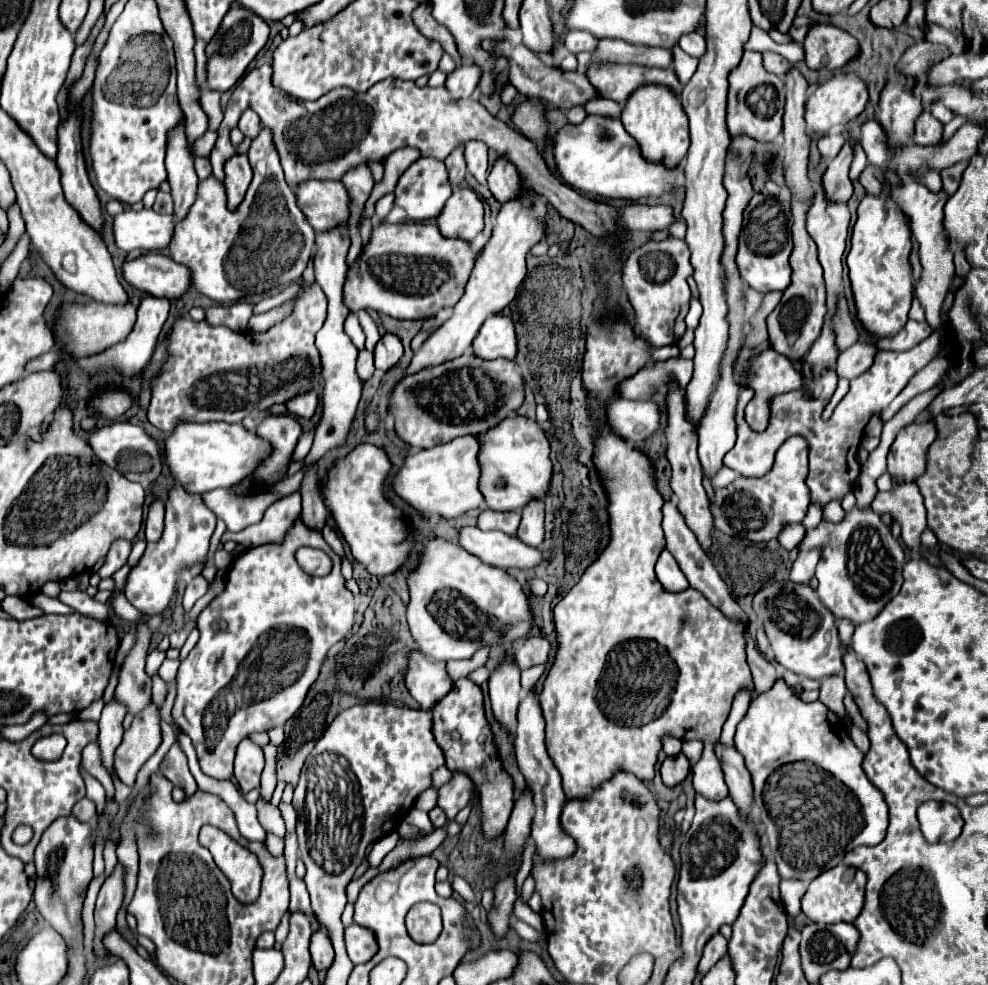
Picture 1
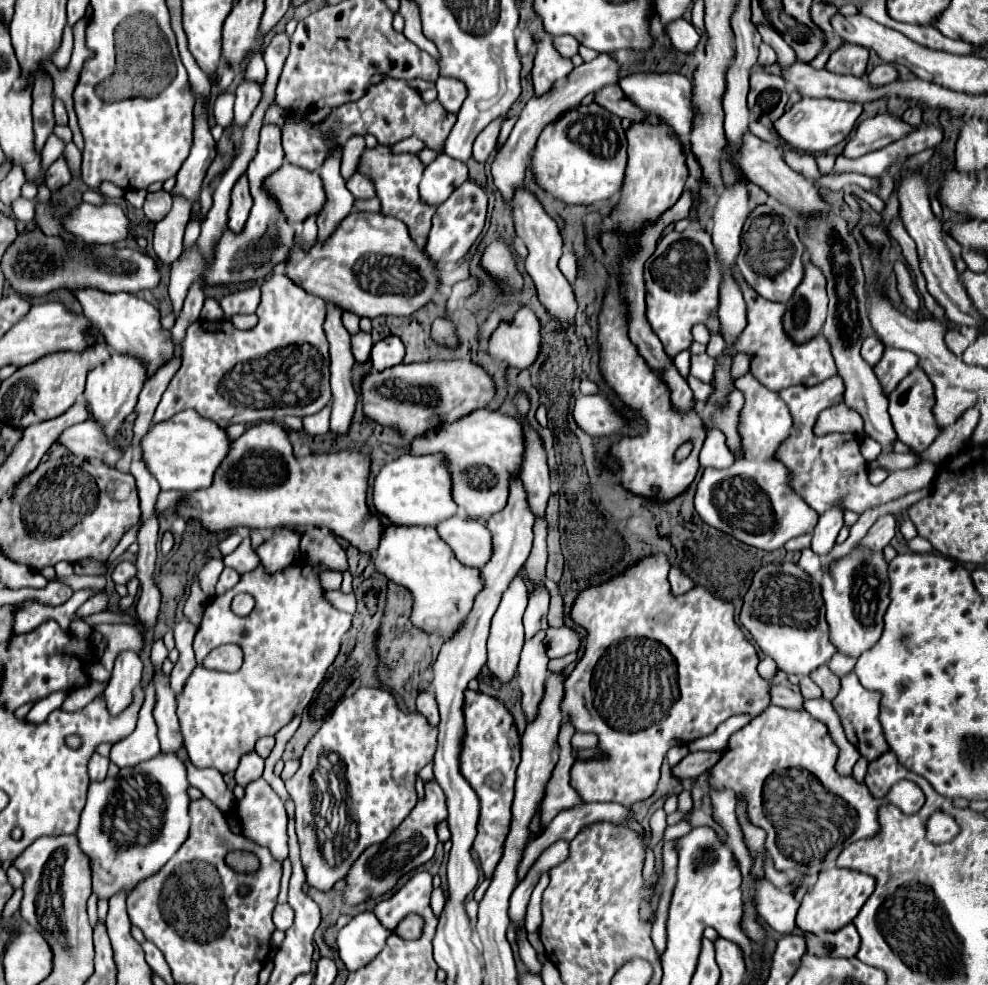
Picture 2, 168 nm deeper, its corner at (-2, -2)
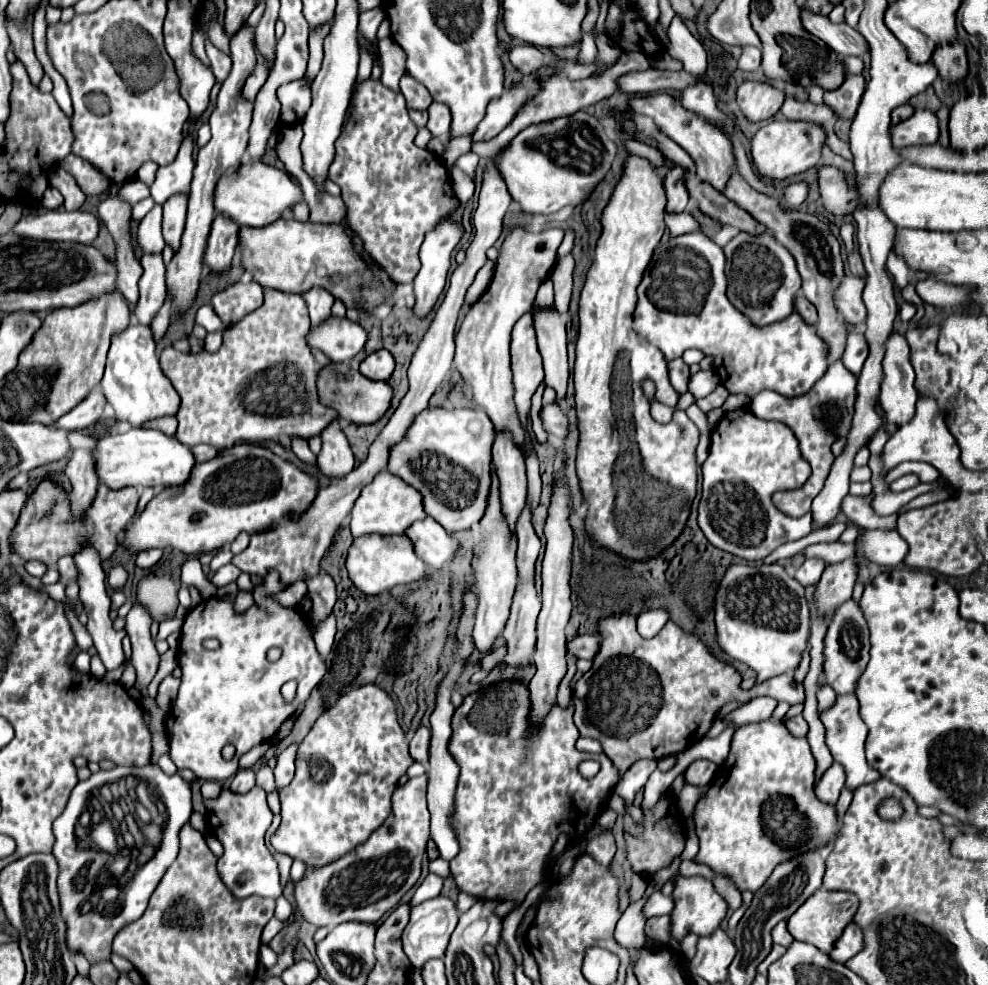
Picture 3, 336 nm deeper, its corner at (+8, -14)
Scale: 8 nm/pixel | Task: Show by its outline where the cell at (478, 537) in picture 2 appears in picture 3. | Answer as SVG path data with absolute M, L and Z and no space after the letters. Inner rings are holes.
M431 517L413 523L405 535L411 539L417 557L421 557L433 569L447 567L457 553L457 541Z

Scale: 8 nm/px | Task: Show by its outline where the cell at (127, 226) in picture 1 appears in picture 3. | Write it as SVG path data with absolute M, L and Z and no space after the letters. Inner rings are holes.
M45 211L27 213L13 225L15 235L25 235L29 239L43 241L75 241L87 243L99 233L99 219L83 211Z

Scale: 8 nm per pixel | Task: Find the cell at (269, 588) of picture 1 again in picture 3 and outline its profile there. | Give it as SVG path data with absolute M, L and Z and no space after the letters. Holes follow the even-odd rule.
M211 597L191 609L183 623L183 635L179 645L179 667L183 671L179 693L175 699L175 707L169 713L167 719L167 735L169 735L169 749L171 759L179 769L191 769L199 779L203 781L223 781L237 773L239 757L249 751L251 747L269 741L273 735L277 735L281 723L289 719L301 703L307 701L311 689L321 681L325 675L325 663L321 655L315 649L313 637L307 631L307 621L303 613L299 613L297 607L281 607L271 597L267 599L265 607L251 607L245 613L237 615L233 611L233 603ZM215 637L221 645L215 651L203 649L203 639ZM271 647L281 647L283 655L277 661L267 661L267 651ZM289 679L295 679L299 683L297 695L291 703L287 703L281 695L283 683ZM231 743L237 745L235 757L225 761L221 757L221 749Z

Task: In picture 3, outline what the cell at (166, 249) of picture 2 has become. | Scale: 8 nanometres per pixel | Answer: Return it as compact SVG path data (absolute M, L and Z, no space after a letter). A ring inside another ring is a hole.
M143 255L143 277L139 281L139 303L135 309L135 317L141 325L151 325L153 317L165 303L165 263L161 255Z

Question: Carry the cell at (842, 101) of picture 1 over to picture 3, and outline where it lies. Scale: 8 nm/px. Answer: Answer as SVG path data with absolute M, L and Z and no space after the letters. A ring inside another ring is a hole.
M771 121L761 127L751 139L751 159L763 179L783 181L815 167L821 159L821 145L825 143L825 129L803 121Z

